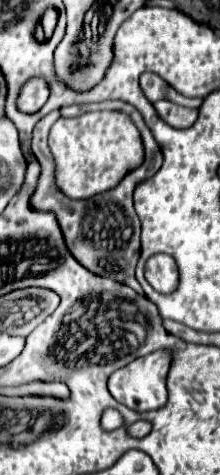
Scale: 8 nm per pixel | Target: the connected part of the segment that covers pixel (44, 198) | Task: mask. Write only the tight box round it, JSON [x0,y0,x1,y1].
[31,109,143,294]

